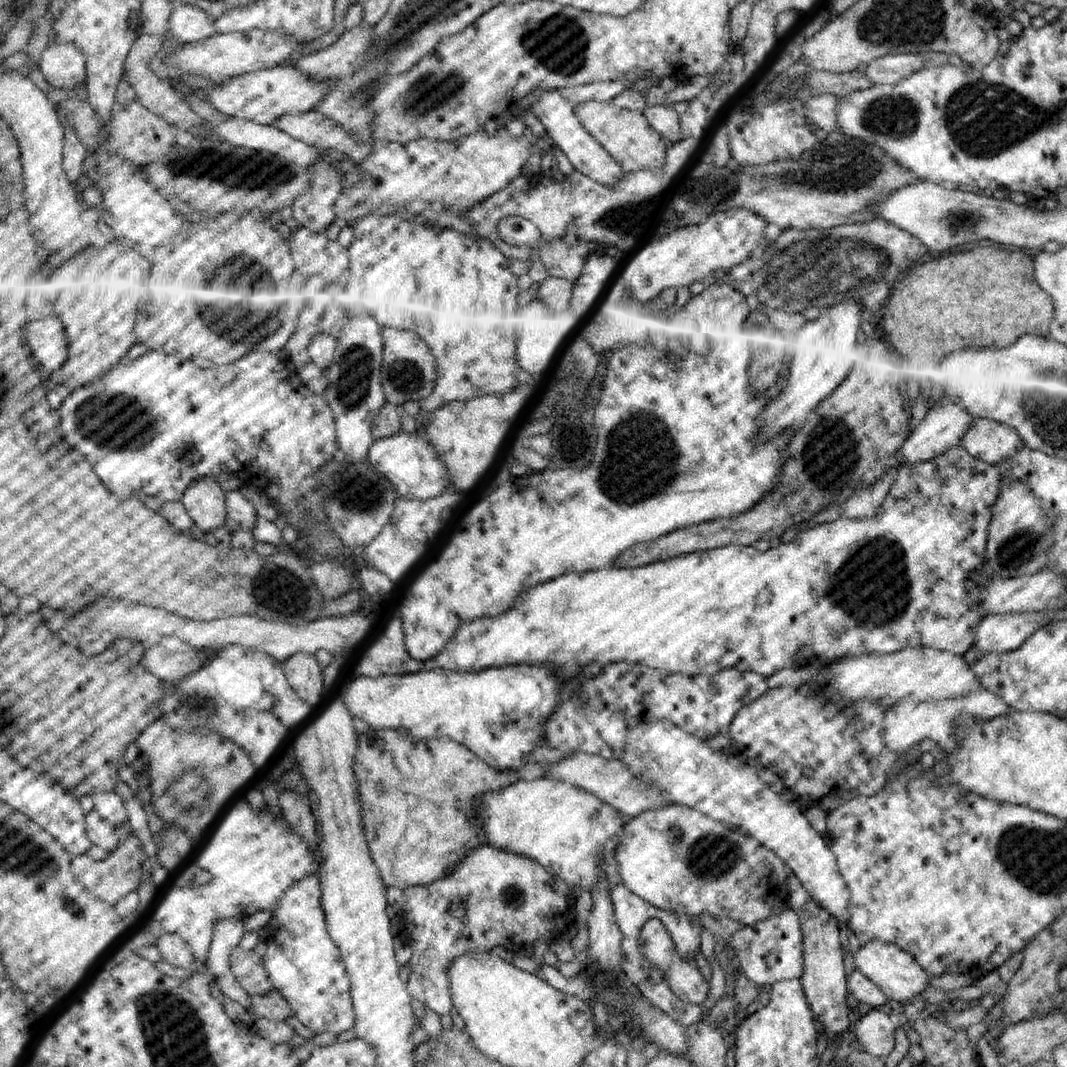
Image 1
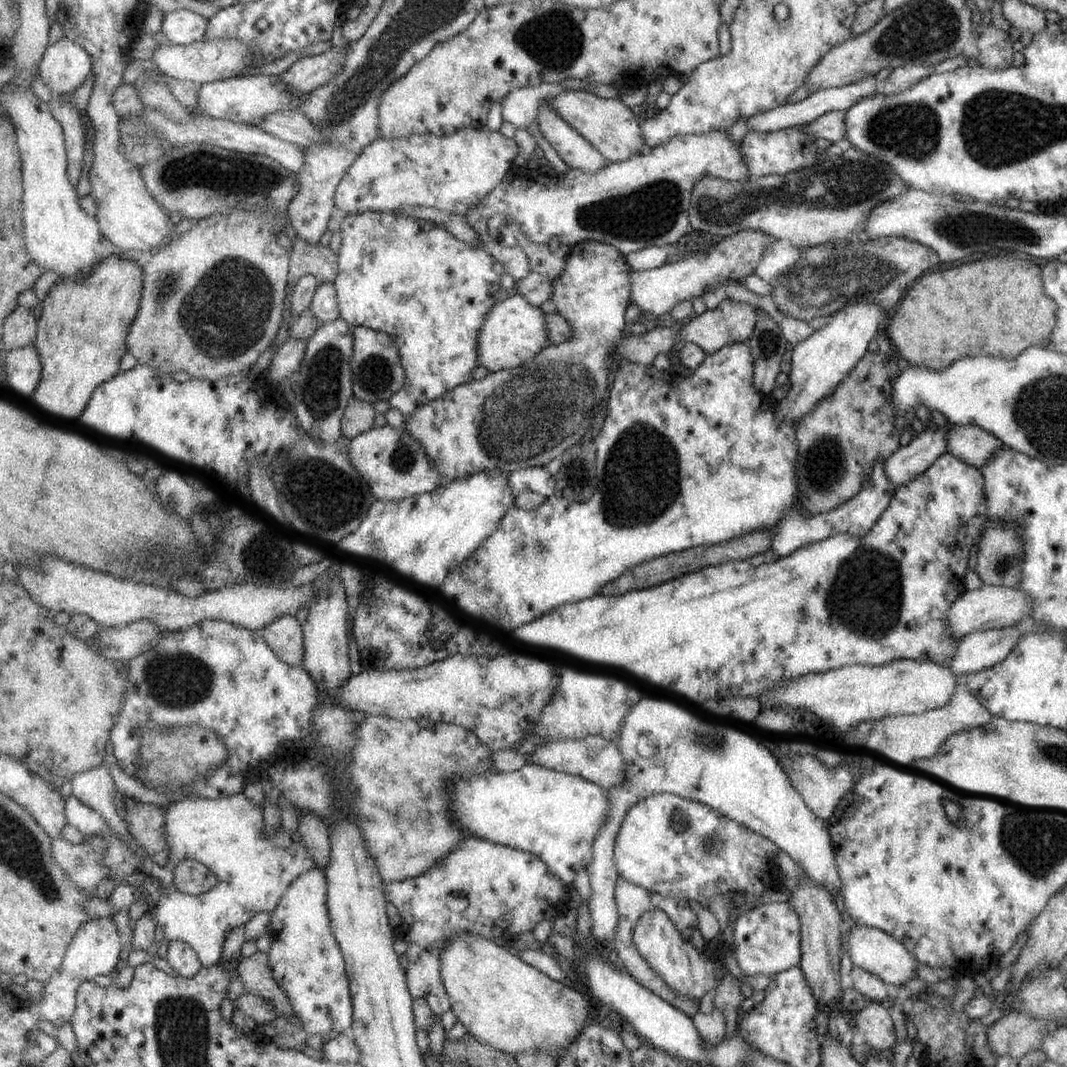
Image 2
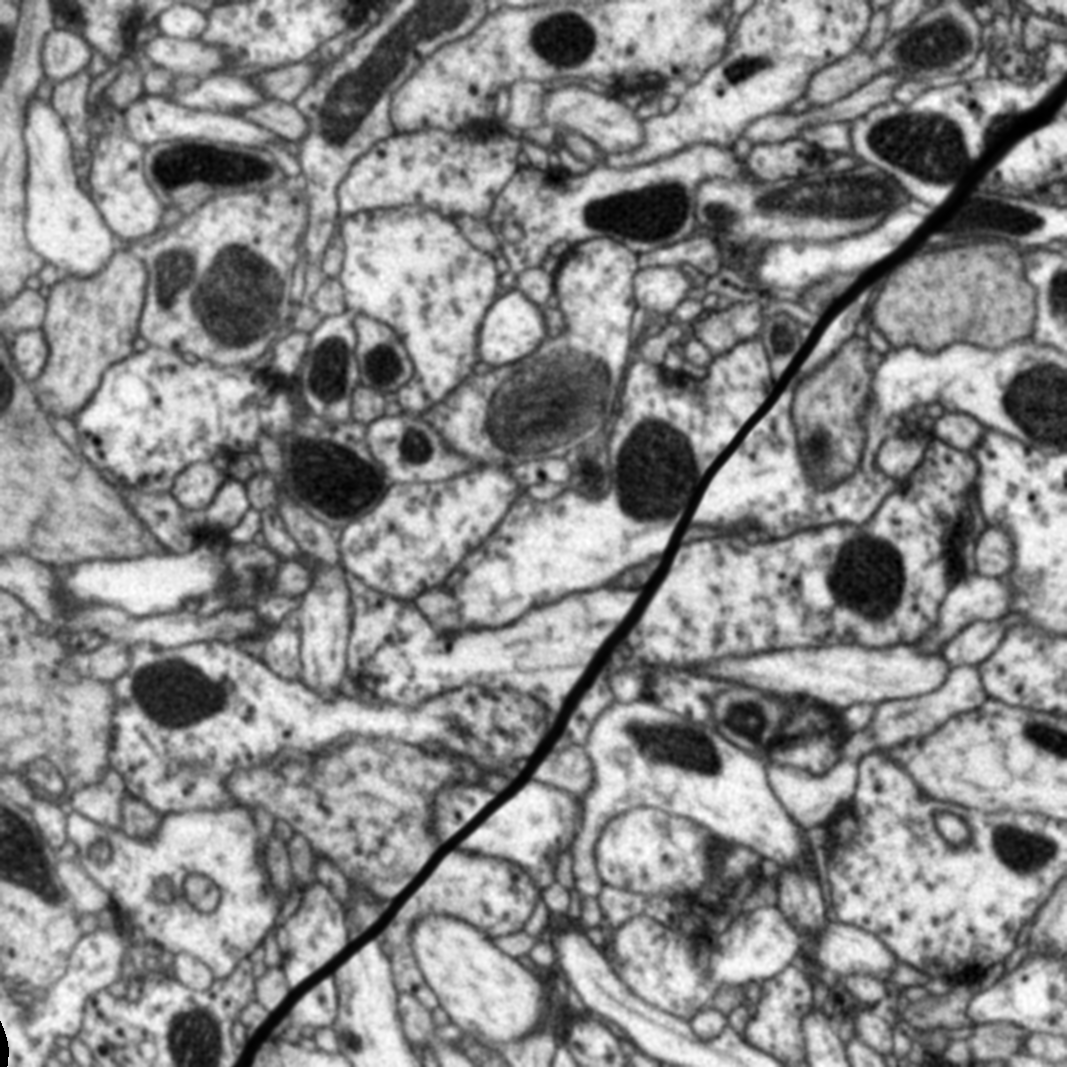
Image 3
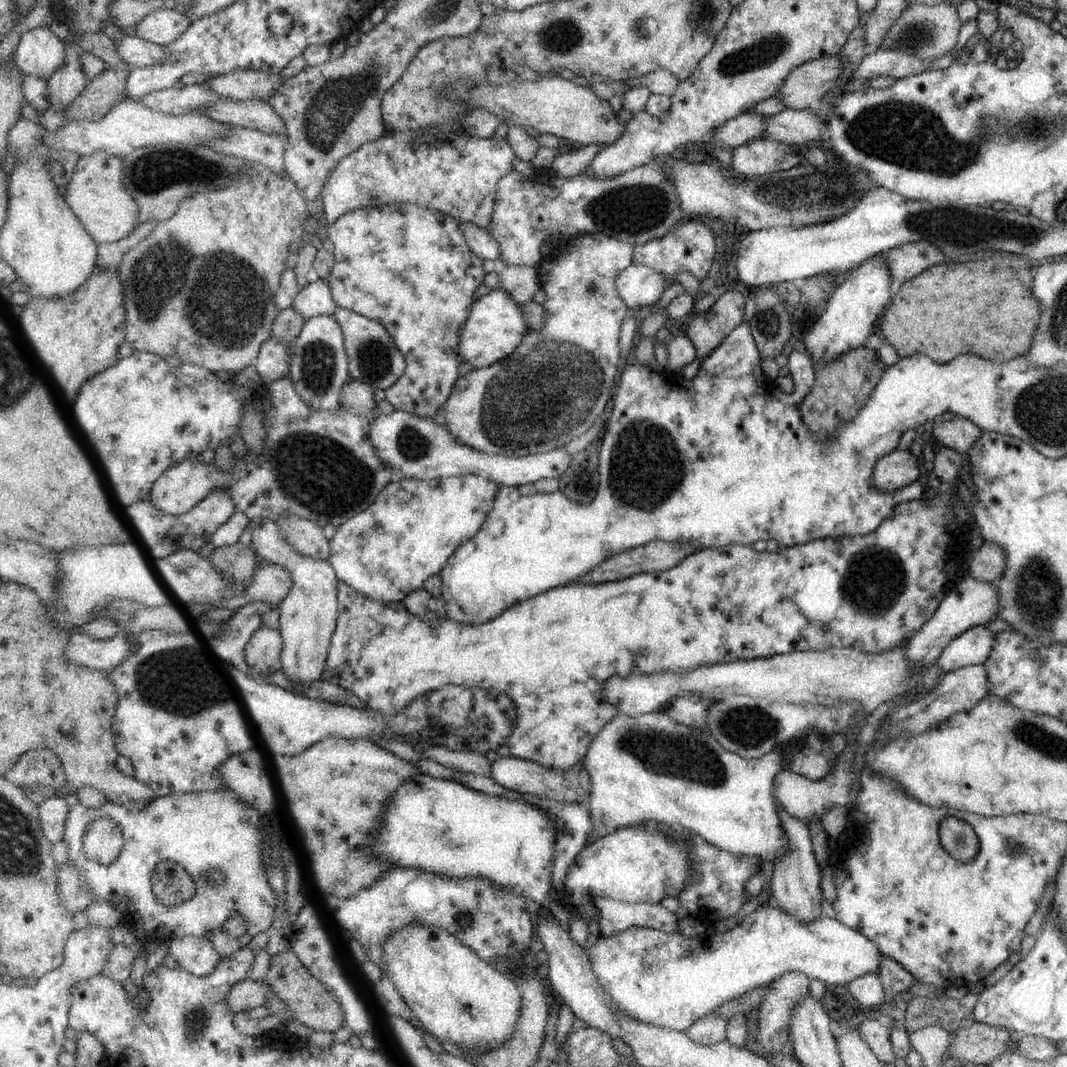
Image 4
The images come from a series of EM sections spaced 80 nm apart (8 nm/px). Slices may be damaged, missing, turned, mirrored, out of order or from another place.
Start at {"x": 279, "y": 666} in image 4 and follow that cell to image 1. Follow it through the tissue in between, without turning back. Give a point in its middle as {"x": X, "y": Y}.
{"x": 305, "y": 673}

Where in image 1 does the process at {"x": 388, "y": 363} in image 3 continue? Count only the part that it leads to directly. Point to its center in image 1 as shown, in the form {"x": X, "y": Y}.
{"x": 409, "y": 374}

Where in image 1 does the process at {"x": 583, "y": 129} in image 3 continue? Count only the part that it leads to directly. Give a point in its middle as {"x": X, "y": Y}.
{"x": 626, "y": 133}

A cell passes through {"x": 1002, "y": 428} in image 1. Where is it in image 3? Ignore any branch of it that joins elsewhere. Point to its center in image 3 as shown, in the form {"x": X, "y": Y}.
{"x": 962, "y": 431}

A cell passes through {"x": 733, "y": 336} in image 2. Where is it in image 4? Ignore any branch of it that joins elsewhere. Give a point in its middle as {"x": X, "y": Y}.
{"x": 706, "y": 332}

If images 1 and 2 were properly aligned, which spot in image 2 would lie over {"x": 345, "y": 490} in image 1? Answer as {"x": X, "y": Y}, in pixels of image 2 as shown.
{"x": 314, "y": 497}

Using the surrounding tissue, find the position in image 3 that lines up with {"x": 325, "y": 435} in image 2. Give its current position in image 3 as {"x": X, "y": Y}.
{"x": 335, "y": 422}

